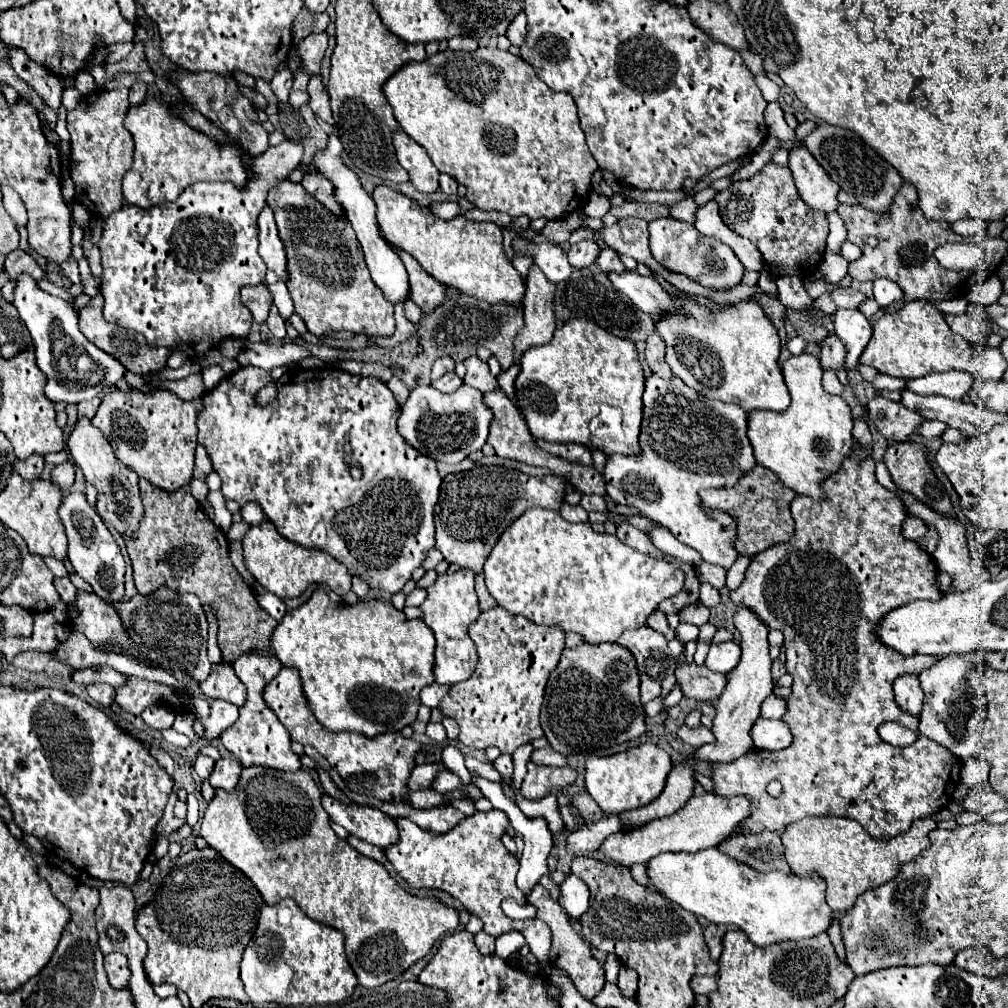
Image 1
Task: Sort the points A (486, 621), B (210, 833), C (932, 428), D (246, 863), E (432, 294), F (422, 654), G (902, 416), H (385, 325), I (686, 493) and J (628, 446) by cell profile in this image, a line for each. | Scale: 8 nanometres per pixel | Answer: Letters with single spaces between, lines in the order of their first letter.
A
B D
C
E
F
G
H
I
J

